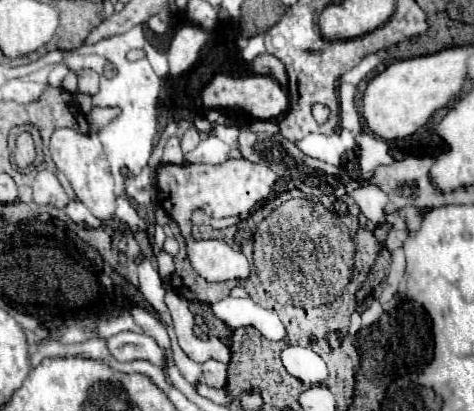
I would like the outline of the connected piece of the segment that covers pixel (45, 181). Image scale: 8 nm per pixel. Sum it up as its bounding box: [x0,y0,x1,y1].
[34,170,70,208]

